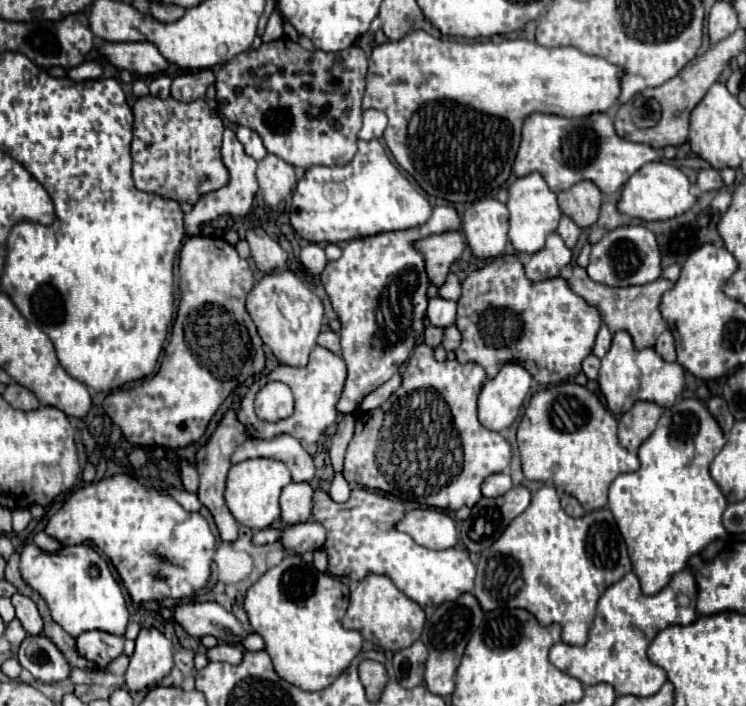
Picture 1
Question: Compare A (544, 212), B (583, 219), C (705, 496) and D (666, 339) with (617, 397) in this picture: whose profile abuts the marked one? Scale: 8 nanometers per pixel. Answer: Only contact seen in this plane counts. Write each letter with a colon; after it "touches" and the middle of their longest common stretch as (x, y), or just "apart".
A: apart
B: apart
C: touches (672, 404)
D: touches (661, 357)

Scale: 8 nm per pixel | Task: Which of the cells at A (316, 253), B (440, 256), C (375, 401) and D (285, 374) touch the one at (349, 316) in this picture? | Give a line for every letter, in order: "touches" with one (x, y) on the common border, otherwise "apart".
A: touches (323, 269)
B: touches (420, 252)
C: touches (374, 389)
D: touches (344, 383)

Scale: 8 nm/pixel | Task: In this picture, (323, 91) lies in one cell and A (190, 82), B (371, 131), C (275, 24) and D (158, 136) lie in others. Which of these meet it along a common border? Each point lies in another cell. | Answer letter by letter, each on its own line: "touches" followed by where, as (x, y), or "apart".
A: touches (215, 77)
B: touches (361, 125)
C: touches (273, 41)
D: touches (222, 117)

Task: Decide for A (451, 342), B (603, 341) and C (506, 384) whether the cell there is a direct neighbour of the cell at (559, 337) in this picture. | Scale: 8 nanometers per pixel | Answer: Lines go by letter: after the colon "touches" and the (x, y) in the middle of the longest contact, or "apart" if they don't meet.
A: touches (458, 328)
B: touches (595, 337)
C: touches (516, 363)

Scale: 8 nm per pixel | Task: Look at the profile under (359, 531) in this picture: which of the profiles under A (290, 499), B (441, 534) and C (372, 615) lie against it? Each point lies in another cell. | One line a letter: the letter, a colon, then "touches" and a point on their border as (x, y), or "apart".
A: touches (312, 504)
B: touches (414, 540)
C: touches (396, 587)

